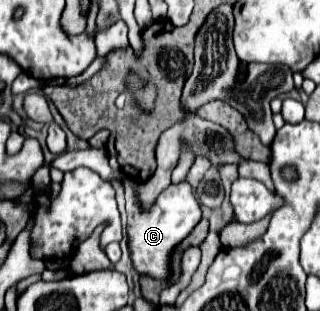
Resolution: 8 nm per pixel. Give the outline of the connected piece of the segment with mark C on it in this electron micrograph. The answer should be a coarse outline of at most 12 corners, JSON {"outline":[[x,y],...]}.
{"outline":[[125,177],[127,233],[139,273],[167,279],[169,257],[201,219],[187,181],[169,185],[149,213]]}

